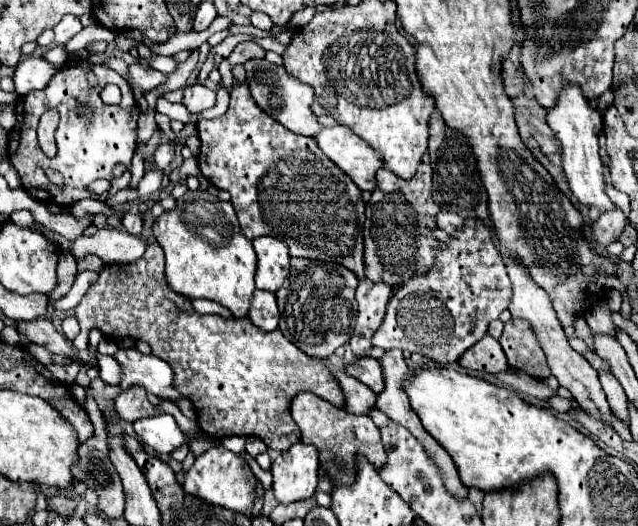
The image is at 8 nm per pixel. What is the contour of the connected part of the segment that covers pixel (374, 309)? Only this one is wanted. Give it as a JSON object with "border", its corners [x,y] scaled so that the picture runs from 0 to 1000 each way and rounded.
{"border":[[[567,529],[558,548],[558,574],[561,574],[561,605],[558,624],[549,643],[549,662],[558,677],[567,677],[574,662],[583,658],[583,639],[596,612],[602,608],[602,589],[611,570],[614,548],[605,536],[577,536]]]}

